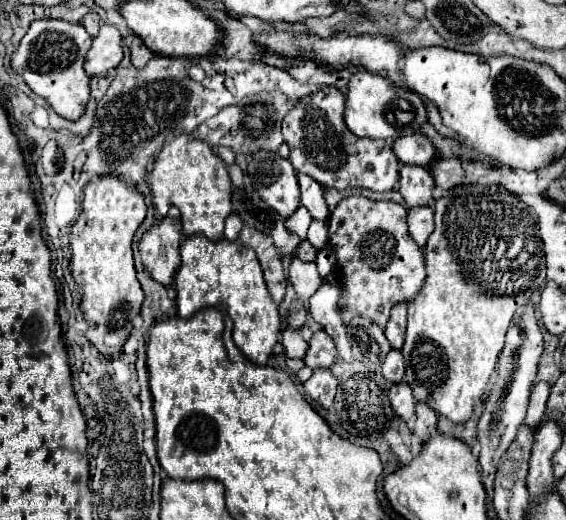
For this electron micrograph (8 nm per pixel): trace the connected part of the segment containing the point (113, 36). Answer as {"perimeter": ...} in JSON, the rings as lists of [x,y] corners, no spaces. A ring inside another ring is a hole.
{"perimeter":[[[102,25],[100,33],[92,37],[92,45],[88,49],[84,71],[92,77],[98,73],[114,71],[122,61],[122,47],[120,47],[120,31],[112,25]]]}

